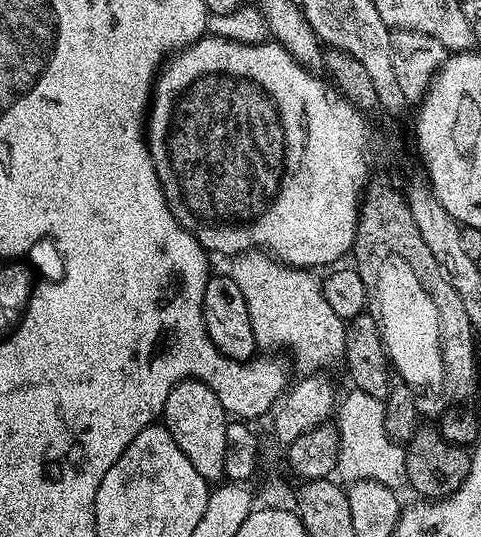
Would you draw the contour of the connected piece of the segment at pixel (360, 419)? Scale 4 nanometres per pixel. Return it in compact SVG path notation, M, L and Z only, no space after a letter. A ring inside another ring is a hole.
M354 388L348 391L344 398L342 395L337 406L339 455L335 468L338 477L347 484L375 481L390 488L398 487L398 482L402 483L407 476L405 472L407 451L400 443L391 439L385 430L384 399L374 398Z

